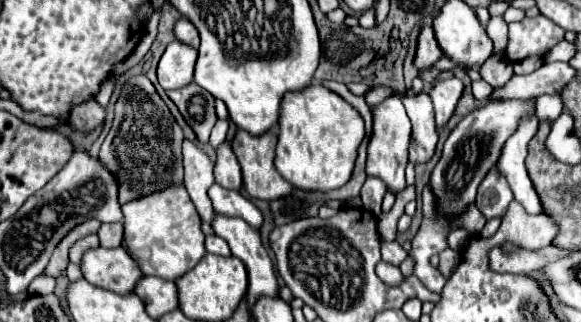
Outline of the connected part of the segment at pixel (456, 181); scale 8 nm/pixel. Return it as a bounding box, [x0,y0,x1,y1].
[430,97,536,213]

